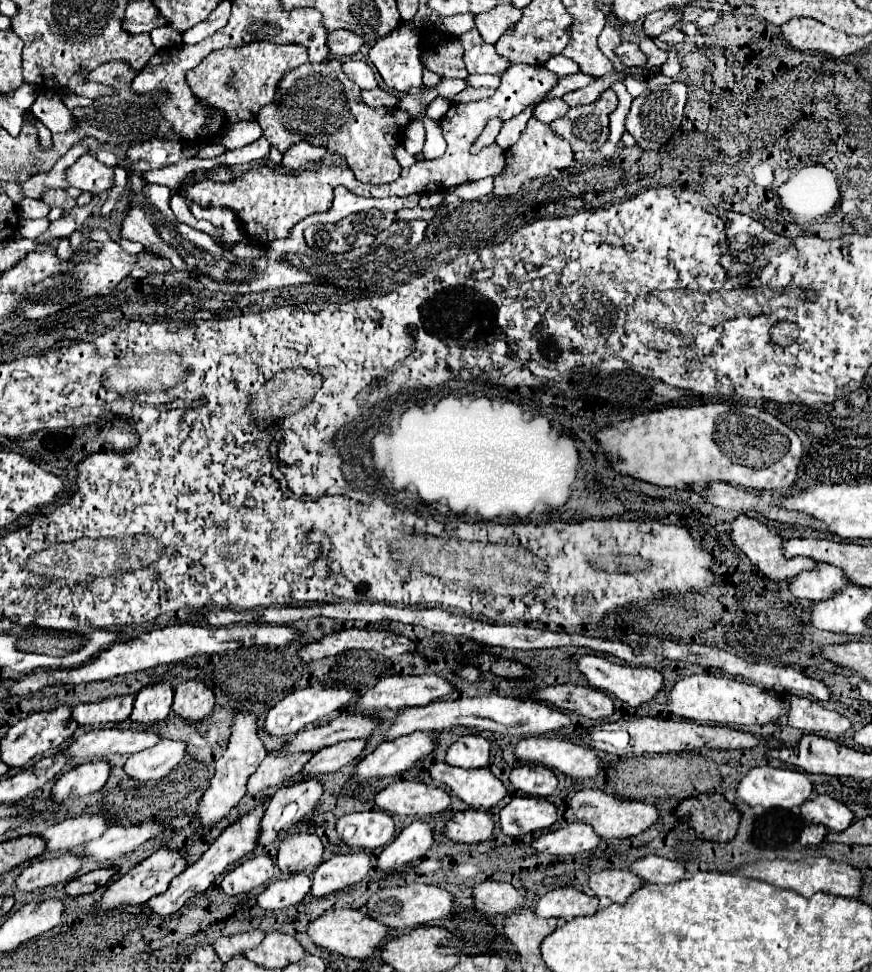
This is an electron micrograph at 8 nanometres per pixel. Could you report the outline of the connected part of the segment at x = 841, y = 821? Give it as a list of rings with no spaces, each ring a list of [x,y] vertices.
[[[817,794],[801,806],[801,818],[809,824],[823,824],[833,832],[843,832],[851,822],[851,810],[831,796]]]

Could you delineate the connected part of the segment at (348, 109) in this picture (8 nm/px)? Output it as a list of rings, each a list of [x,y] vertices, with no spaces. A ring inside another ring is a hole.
[[[325,60],[319,64],[305,62],[303,66],[291,70],[281,78],[273,104],[267,104],[259,110],[257,122],[263,130],[263,136],[271,146],[275,146],[281,154],[285,154],[297,142],[309,142],[313,146],[323,146],[331,154],[347,156],[347,164],[353,170],[355,178],[369,184],[387,184],[399,178],[401,166],[395,158],[395,148],[403,144],[405,130],[411,124],[411,114],[399,108],[371,108],[361,102],[361,88],[357,88],[343,72],[341,60]]]

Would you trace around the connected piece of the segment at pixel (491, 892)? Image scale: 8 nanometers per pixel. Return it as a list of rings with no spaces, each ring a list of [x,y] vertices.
[[[483,882],[473,888],[475,908],[483,914],[509,916],[523,908],[525,896],[507,882]]]

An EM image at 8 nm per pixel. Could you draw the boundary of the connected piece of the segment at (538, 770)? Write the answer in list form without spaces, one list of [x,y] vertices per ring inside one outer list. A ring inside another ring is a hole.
[[[525,764],[525,766],[515,766],[511,772],[511,784],[517,790],[523,790],[529,796],[551,796],[557,788],[557,776],[553,770],[539,766],[539,764]]]

